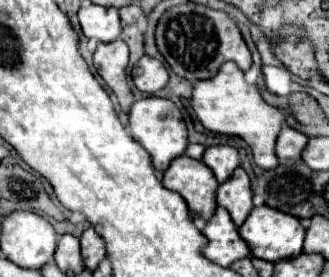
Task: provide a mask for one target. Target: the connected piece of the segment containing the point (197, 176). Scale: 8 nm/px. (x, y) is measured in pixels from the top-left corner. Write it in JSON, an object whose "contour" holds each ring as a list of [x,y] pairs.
{"contour":[[[187,155],[175,157],[175,161],[171,161],[163,173],[163,187],[179,193],[185,199],[189,211],[205,221],[217,209],[215,191],[219,183],[215,181],[211,169],[207,169],[207,165],[197,159]]]}

